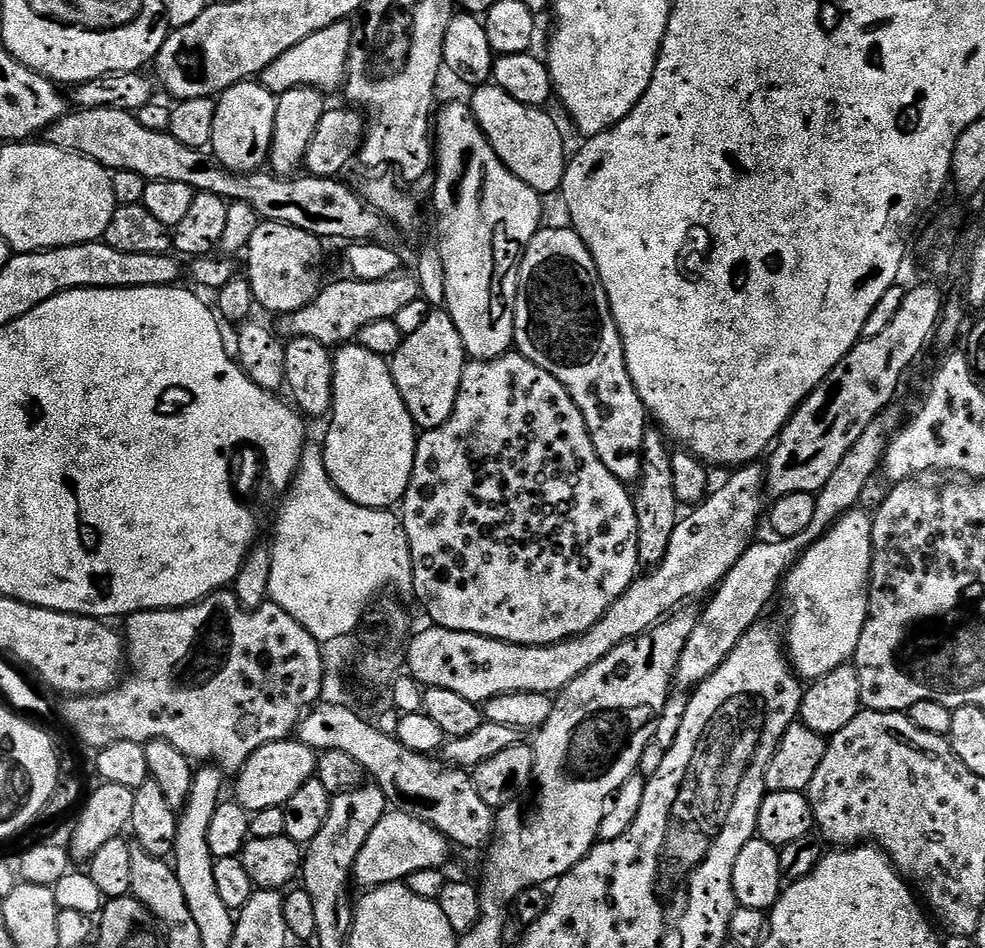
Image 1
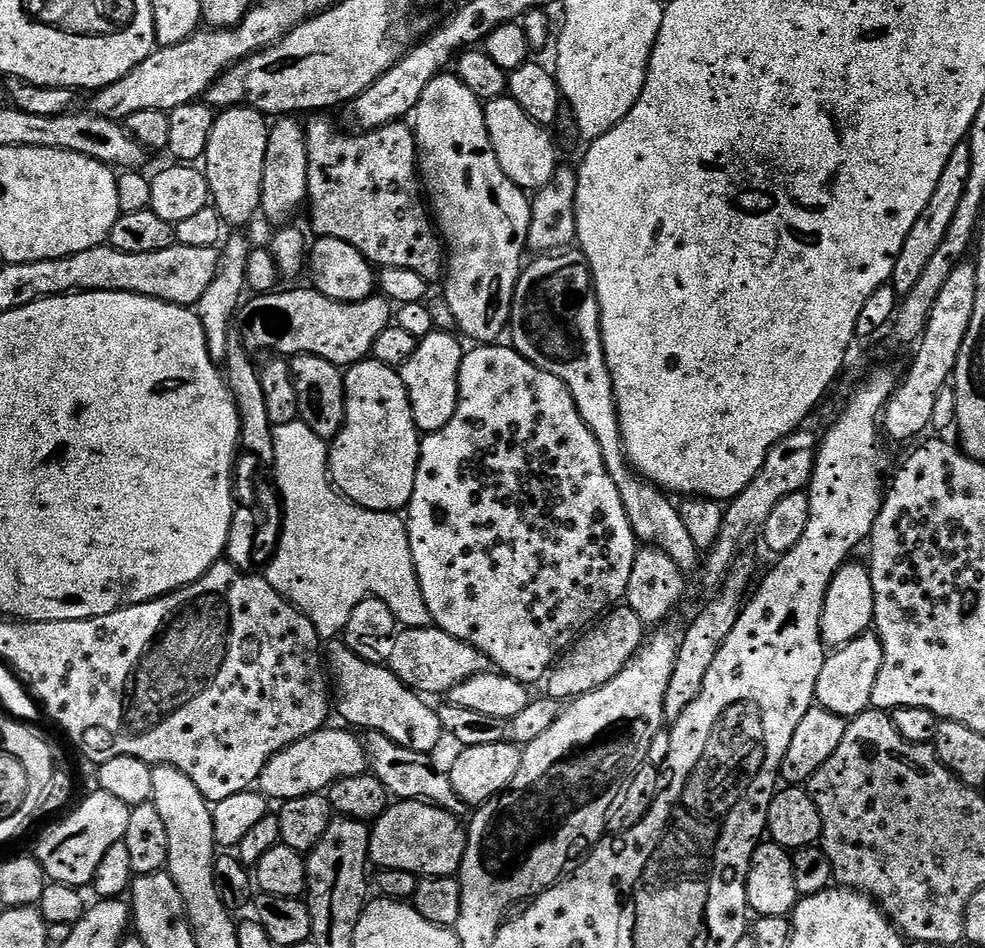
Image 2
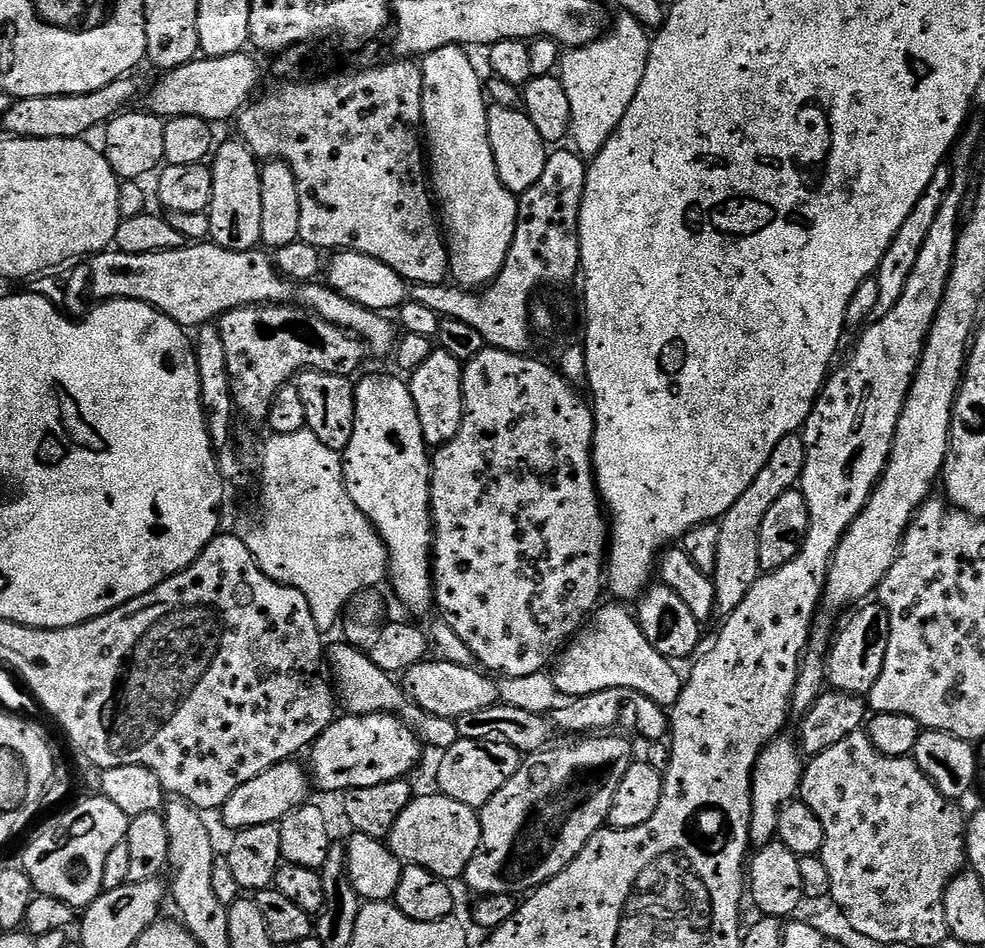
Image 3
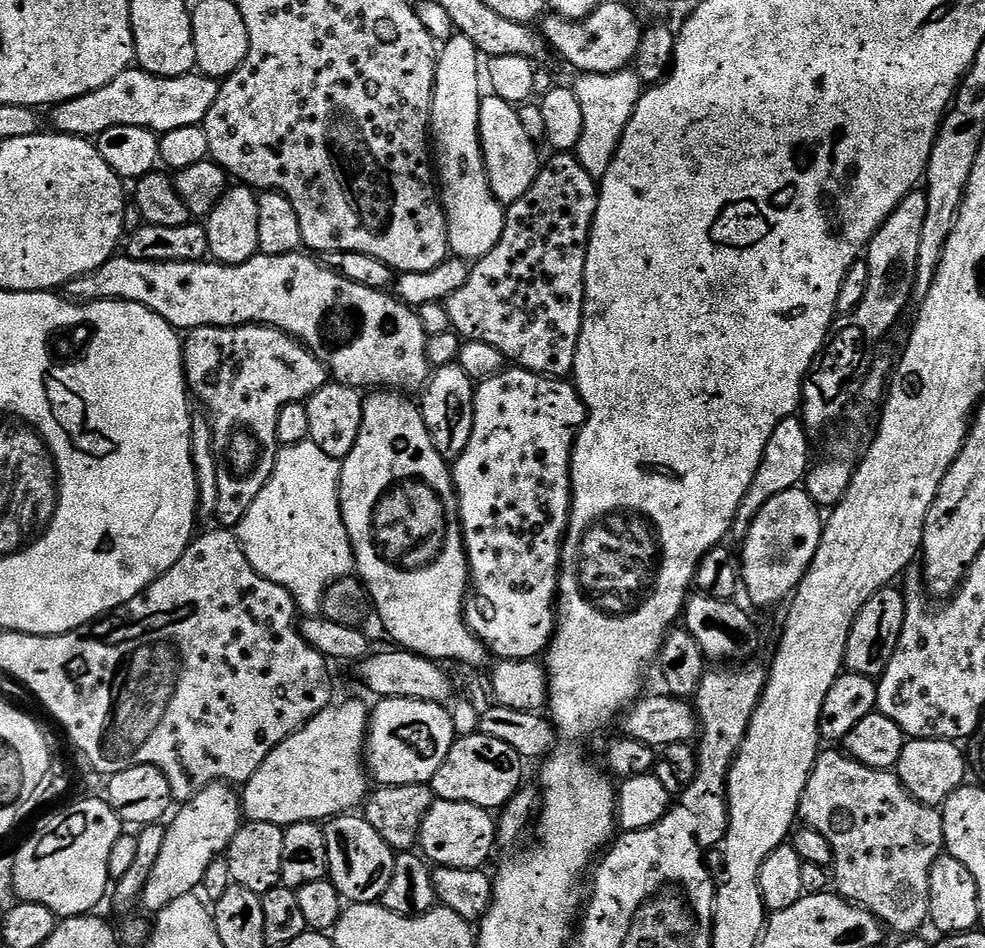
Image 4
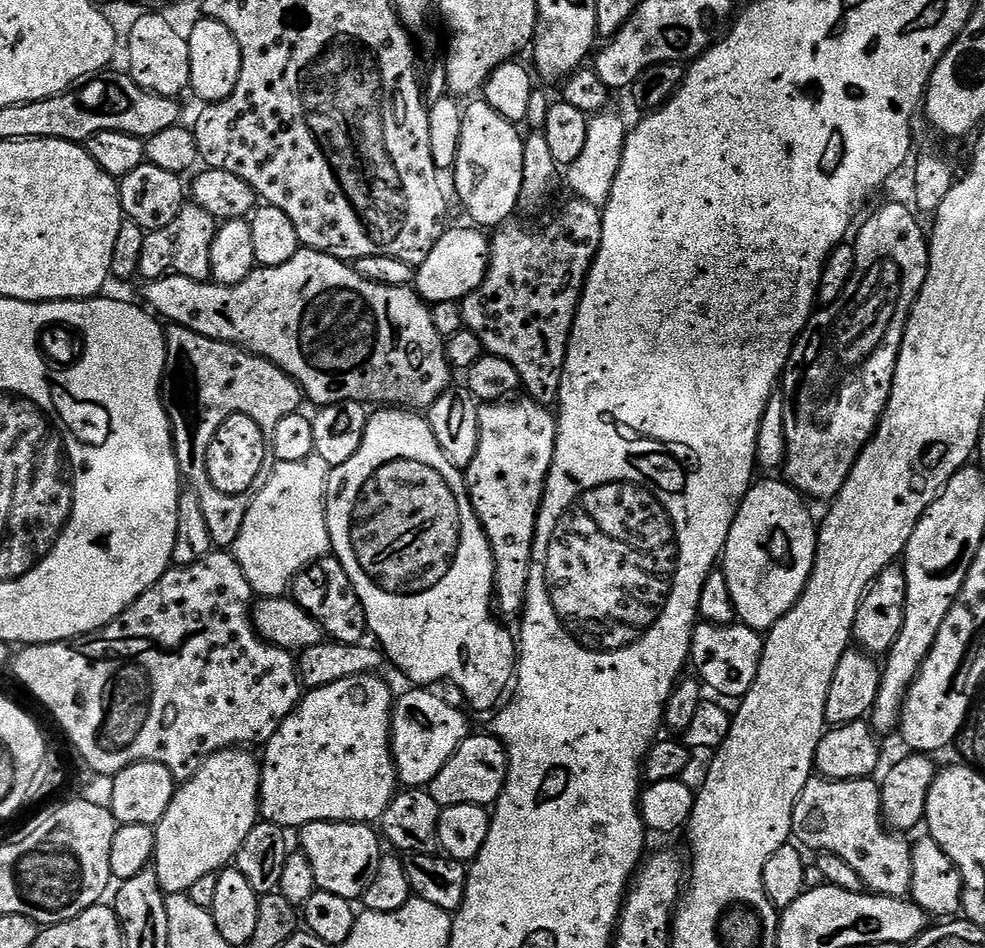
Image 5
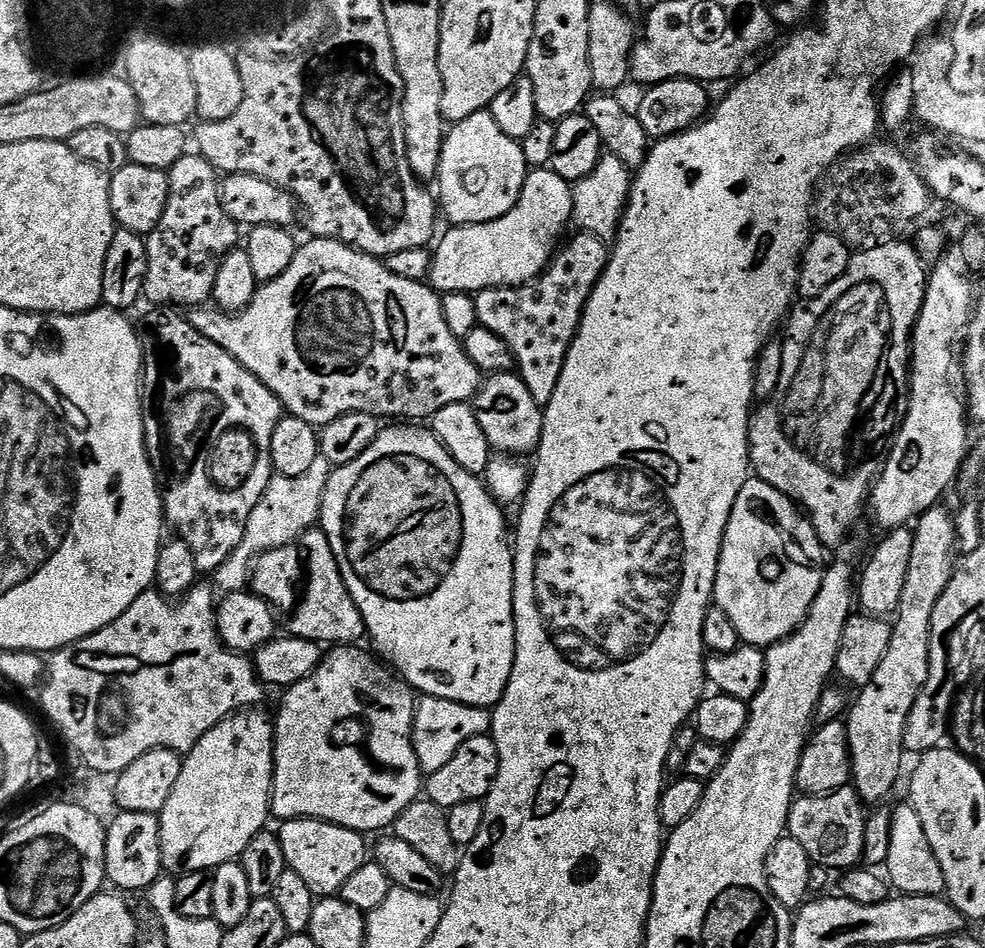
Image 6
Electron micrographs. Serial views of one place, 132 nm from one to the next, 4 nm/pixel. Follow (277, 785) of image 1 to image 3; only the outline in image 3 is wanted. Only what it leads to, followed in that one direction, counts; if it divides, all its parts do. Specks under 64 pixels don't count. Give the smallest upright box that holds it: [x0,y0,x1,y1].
[310,712,422,794]

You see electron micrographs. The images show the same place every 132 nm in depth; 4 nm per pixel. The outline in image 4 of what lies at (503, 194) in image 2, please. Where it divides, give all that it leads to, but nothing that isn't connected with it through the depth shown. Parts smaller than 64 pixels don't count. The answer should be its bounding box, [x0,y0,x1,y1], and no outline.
[430,34,506,262]

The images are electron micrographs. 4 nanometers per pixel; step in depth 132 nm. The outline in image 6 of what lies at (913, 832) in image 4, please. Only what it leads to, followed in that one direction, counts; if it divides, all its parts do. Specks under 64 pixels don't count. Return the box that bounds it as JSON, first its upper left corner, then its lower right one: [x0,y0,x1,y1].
[786,786,866,870]

